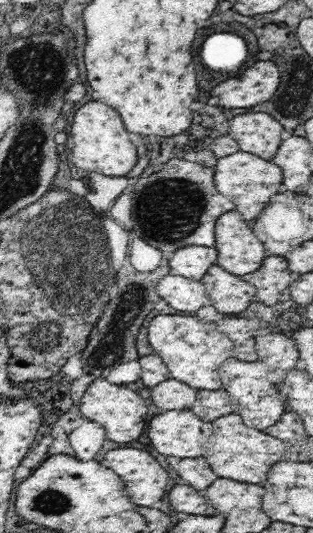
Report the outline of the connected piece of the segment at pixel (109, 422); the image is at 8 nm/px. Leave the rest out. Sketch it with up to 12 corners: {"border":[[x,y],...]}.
{"border":[[97,378],[80,412],[105,438],[124,444],[144,434],[148,401]]}

